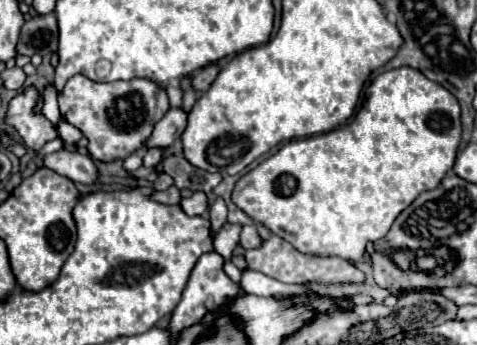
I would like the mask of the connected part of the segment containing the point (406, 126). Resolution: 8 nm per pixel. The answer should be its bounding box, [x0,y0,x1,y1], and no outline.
[231,66,461,262]

